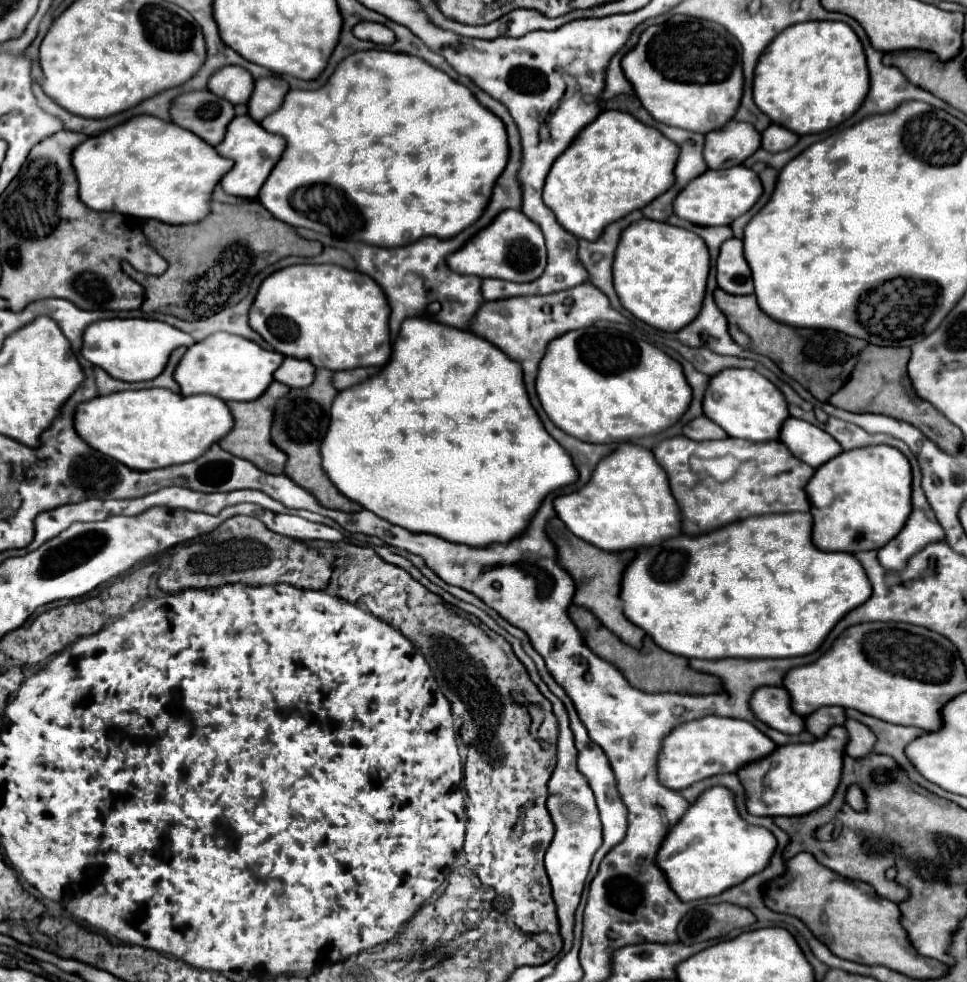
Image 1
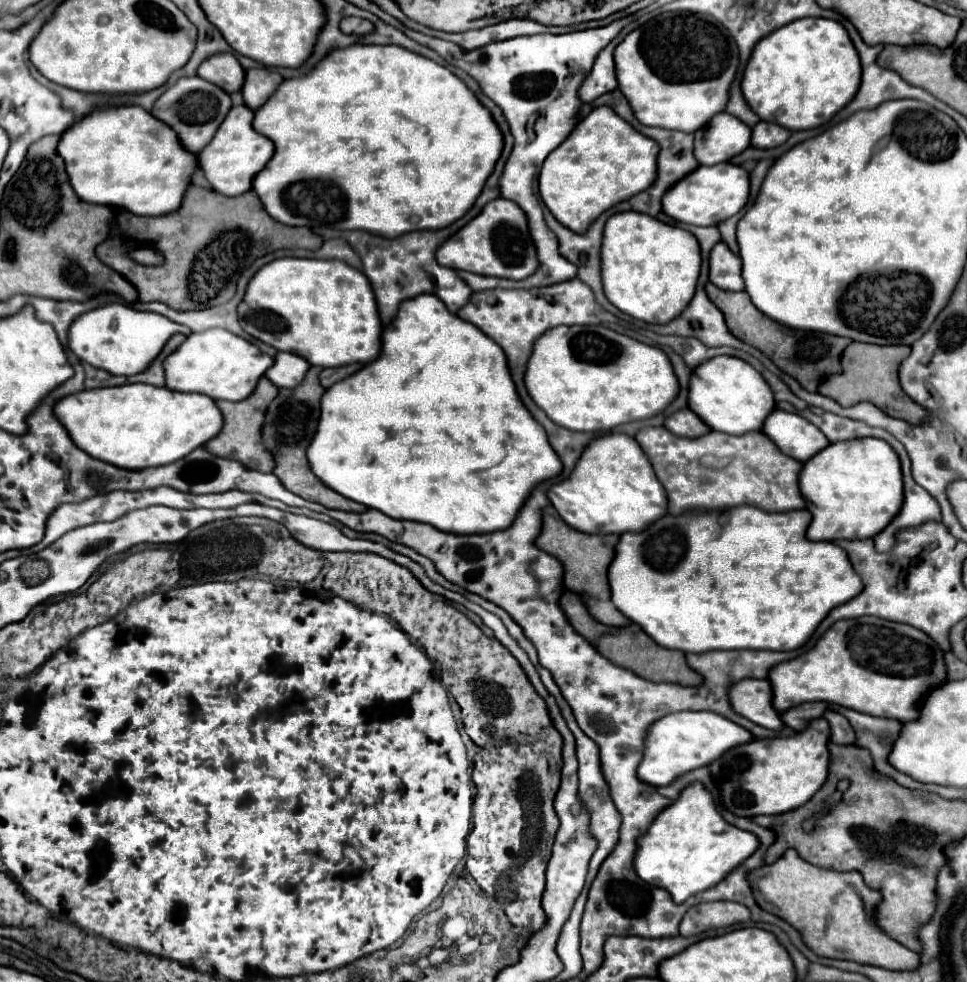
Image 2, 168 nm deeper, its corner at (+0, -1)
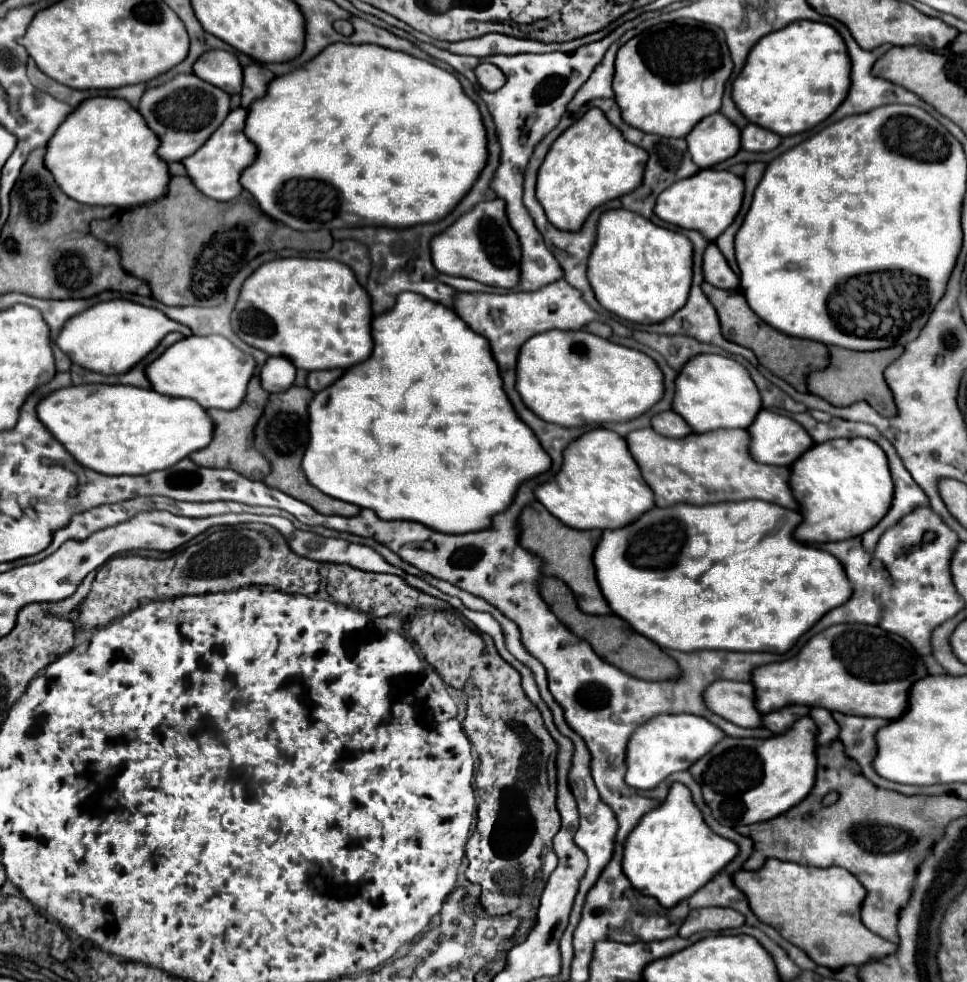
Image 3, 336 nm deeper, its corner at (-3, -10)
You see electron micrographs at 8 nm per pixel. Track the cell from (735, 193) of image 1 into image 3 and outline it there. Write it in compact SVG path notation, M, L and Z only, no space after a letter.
M703 169L697 175L689 179L681 179L671 187L667 187L665 191L661 191L653 207L653 213L671 225L679 225L683 229L695 229L707 241L715 241L733 223L735 215L741 209L741 201L743 201L741 177L733 175L731 171Z

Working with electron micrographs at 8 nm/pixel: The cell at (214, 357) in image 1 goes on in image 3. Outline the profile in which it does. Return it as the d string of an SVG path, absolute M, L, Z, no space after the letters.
M191 335L167 347L165 353L147 365L145 375L157 393L193 399L203 409L237 409L245 397L245 387L253 377L253 371L255 359L239 351L229 339L221 335Z

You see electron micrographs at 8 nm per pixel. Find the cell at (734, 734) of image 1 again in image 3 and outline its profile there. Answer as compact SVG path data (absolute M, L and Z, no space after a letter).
M679 713L651 717L647 723L637 727L637 731L633 731L627 743L627 785L635 789L655 789L667 775L689 769L689 763L705 755L705 751L709 751L709 747L713 747L721 735L725 735L721 729L697 715Z

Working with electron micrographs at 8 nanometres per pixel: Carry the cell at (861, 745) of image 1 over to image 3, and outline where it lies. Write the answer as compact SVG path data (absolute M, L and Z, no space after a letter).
M811 707L809 711L811 719L815 721L819 733L817 733L817 745L825 745L825 743L831 743L833 739L837 739L837 731L839 731L839 725L835 723L831 711L823 709L823 707Z

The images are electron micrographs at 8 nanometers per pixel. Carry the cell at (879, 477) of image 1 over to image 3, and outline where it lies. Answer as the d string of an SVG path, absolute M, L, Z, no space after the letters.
M831 439L815 443L789 467L789 485L803 521L793 531L801 543L827 543L857 537L885 515L893 481L885 453L869 439Z

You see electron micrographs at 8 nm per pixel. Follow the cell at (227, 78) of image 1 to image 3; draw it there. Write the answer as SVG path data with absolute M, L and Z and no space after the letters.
M223 49L205 51L205 55L201 55L193 65L193 73L199 79L213 83L215 87L221 87L229 95L235 95L241 91L243 67L239 65L239 59L235 53L229 53Z

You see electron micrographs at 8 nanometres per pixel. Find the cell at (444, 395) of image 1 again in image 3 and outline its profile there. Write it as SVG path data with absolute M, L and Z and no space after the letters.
M401 293L397 295L397 301L393 309L375 315L371 321L371 335L373 335L373 353L369 359L349 367L335 383L325 387L323 391L315 393L315 397L309 403L309 447L303 455L303 471L311 485L315 485L321 493L341 499L347 503L353 503L357 507L365 507L375 511L381 519L405 519L405 521L417 521L425 523L427 527L441 531L441 533L469 533L469 531L481 531L481 527L489 527L489 515L495 515L497 511L503 511L513 501L513 495L517 487L531 477L537 477L545 473L551 467L551 457L543 451L539 439L533 435L533 431L517 417L513 411L505 391L503 381L497 371L497 363L493 363L493 355L489 351L489 341L483 339L483 335L477 335L471 327L467 327L465 321L461 321L453 309L433 303L417 293Z

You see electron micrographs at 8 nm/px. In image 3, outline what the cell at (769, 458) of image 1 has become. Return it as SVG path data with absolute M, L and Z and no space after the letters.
M647 427L627 433L625 441L641 469L645 483L655 495L657 507L669 507L675 503L705 505L761 499L787 509L797 509L797 503L787 485L789 469L753 461L749 457L749 433L745 429L707 431L705 435L691 433L689 437L671 439Z

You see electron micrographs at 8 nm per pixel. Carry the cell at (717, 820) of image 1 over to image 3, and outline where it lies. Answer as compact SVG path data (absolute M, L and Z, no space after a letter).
M673 783L667 799L659 807L645 813L641 821L635 825L635 829L629 833L629 837L625 839L621 865L623 865L623 873L639 893L655 897L663 907L673 907L681 899L701 889L709 879L713 879L713 875L717 875L735 855L737 855L737 845L725 837L719 837L707 827L701 811L691 799L691 791L683 783Z

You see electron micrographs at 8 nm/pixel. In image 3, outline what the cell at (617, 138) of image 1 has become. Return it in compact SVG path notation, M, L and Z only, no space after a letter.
M593 107L549 147L537 175L537 201L557 229L577 231L595 207L633 191L641 183L641 167L645 167L645 151L625 141L621 131L605 119L603 111Z

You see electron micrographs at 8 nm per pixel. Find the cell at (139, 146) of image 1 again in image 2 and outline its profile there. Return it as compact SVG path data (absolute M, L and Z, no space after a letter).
M140 106L88 114L86 120L62 132L58 154L66 162L70 184L80 200L124 208L138 216L176 212L192 184L192 174L198 170L198 156L180 144L178 134L170 126L158 122L158 118Z

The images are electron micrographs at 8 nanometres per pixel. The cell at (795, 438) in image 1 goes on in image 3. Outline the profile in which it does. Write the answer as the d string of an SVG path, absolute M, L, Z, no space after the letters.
M761 409L757 413L757 417L753 419L753 423L747 427L749 433L749 453L757 463L765 463L765 465L785 465L789 467L805 449L809 449L813 445L813 439L809 437L809 433L791 417L781 415L781 413L773 413L769 409Z

